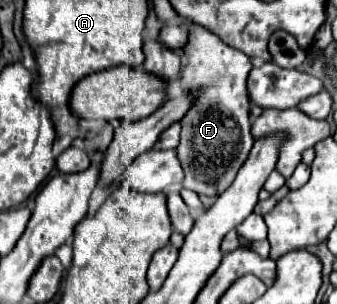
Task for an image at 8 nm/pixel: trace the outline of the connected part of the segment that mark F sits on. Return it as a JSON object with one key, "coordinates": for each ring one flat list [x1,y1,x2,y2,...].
{"coordinates":[[192,22,184,24,188,32,192,32,192,40,184,48,188,64,182,70,180,86,184,92,198,92,198,100,182,120,182,138,176,148,186,172,182,186,198,194,220,196,236,178,236,172,248,158,254,144,250,100,246,90,252,62,244,52,224,44,206,28]]}

